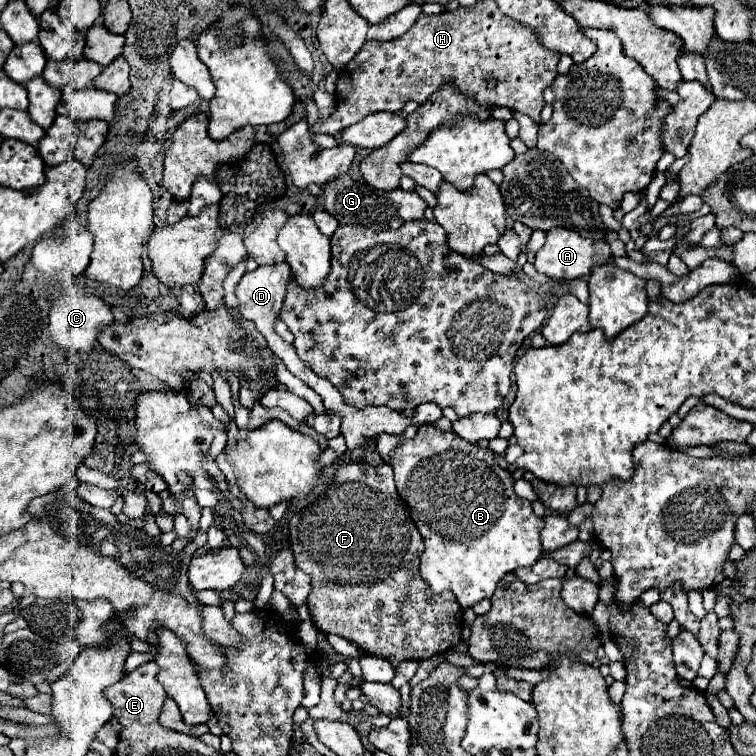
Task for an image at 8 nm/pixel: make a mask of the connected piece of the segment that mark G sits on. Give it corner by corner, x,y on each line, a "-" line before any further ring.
342,176
324,184
322,198
324,198
324,210
330,212
340,224
368,222
368,226
390,226
390,222
396,218
400,218
402,222
420,220
424,218
424,210
426,210
426,202
416,192
406,192
400,188
394,188
388,192
382,192
382,190
376,192
366,182
352,180
350,176

